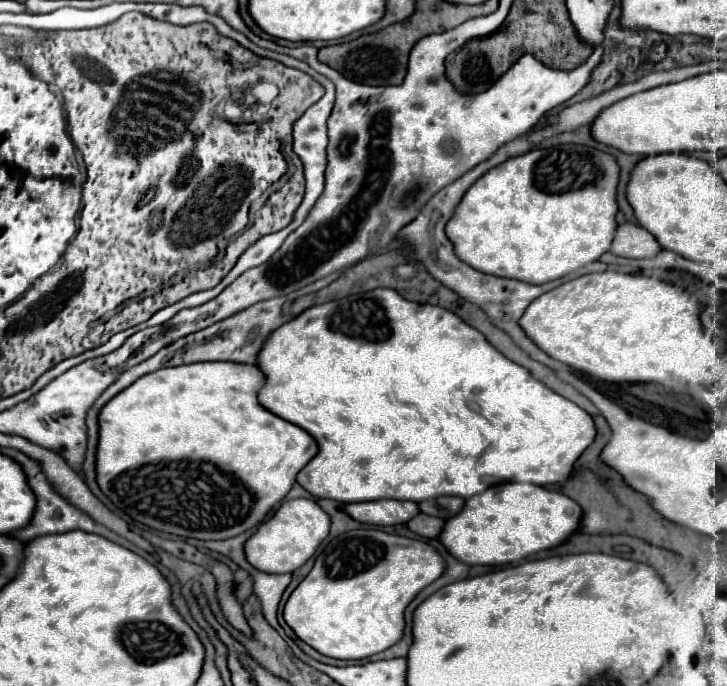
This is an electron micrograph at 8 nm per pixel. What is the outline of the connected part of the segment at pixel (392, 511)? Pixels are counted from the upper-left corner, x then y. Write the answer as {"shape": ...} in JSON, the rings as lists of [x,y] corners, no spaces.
{"shape":[[[374,500],[374,502],[346,504],[346,512],[358,522],[376,524],[376,526],[394,526],[410,522],[420,512],[420,508],[416,502]]]}

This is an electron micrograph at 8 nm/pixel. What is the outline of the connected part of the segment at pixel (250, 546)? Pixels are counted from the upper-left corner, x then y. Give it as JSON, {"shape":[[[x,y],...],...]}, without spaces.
{"shape":[[[296,498],[282,502],[276,514],[264,522],[256,534],[252,534],[246,542],[246,558],[252,566],[266,570],[268,574],[294,572],[302,564],[306,564],[312,554],[318,550],[322,540],[330,534],[330,516],[310,498]]]}

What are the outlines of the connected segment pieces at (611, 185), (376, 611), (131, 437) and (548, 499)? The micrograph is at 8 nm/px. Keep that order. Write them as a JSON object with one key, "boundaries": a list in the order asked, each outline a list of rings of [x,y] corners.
{"boundaries":[[[[558,144],[558,146],[550,146],[550,148],[538,148],[538,150],[530,150],[522,156],[510,158],[504,164],[496,166],[494,170],[490,170],[488,174],[484,174],[484,178],[480,178],[468,192],[466,198],[462,198],[462,202],[458,204],[458,210],[454,214],[454,220],[448,222],[448,238],[454,240],[454,250],[458,254],[458,258],[462,258],[464,262],[468,262],[470,266],[474,266],[476,270],[482,270],[486,274],[494,274],[494,276],[508,276],[508,278],[516,278],[516,280],[524,280],[530,284],[542,284],[542,282],[550,282],[556,280],[560,276],[566,276],[590,262],[596,262],[602,254],[606,254],[612,246],[614,240],[614,232],[616,232],[616,214],[618,214],[618,182],[620,182],[620,164],[616,162],[616,158],[608,152],[602,152],[598,148],[590,148],[590,146],[578,146],[578,144]]],[[[350,530],[320,550],[310,574],[290,594],[284,620],[298,638],[320,654],[362,660],[402,640],[408,604],[444,570],[446,560],[420,538],[394,536],[382,530]]],[[[196,362],[182,364],[174,368],[160,368],[148,376],[142,376],[138,382],[122,390],[122,394],[114,396],[100,414],[100,442],[98,442],[98,484],[106,496],[114,500],[124,512],[128,512],[134,520],[168,534],[178,534],[184,538],[198,540],[226,540],[234,538],[242,532],[248,532],[266,518],[266,514],[286,498],[290,488],[296,482],[298,472],[318,454],[316,440],[300,426],[272,414],[258,400],[258,390],[264,386],[264,372],[258,366],[240,364],[240,362]]],[[[498,484],[486,492],[466,500],[460,514],[446,522],[440,542],[464,564],[512,564],[522,562],[530,554],[554,548],[566,542],[582,522],[580,504],[570,496],[546,490],[536,484]]]]}

